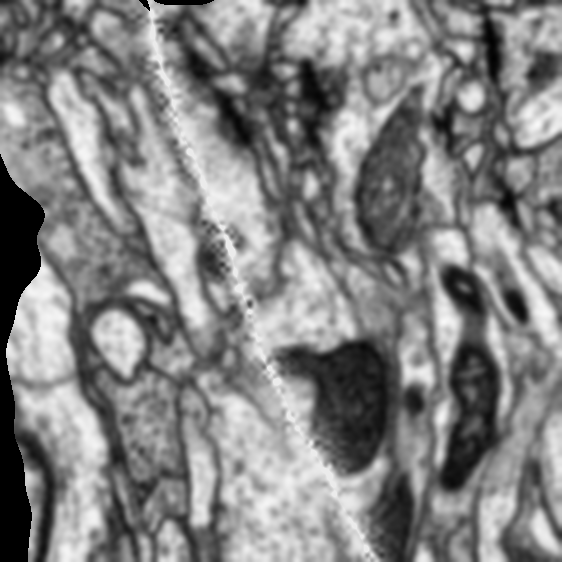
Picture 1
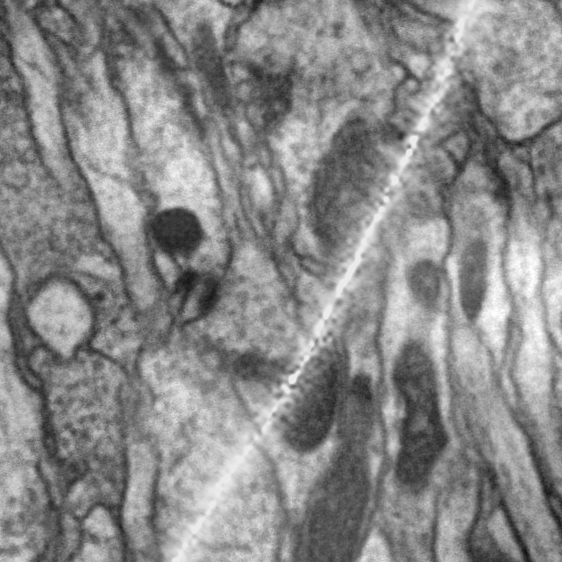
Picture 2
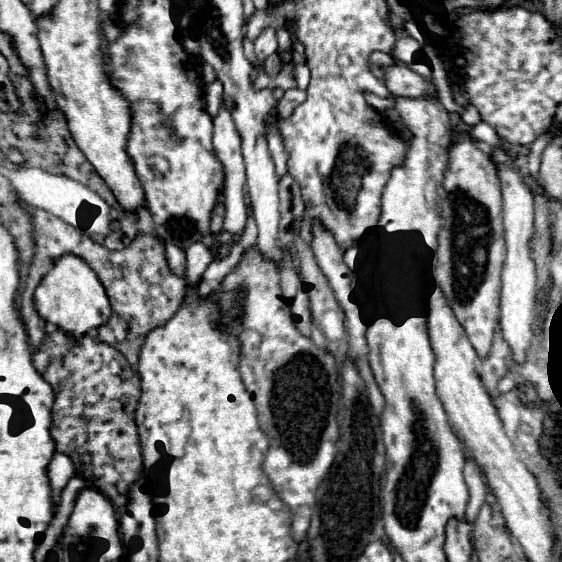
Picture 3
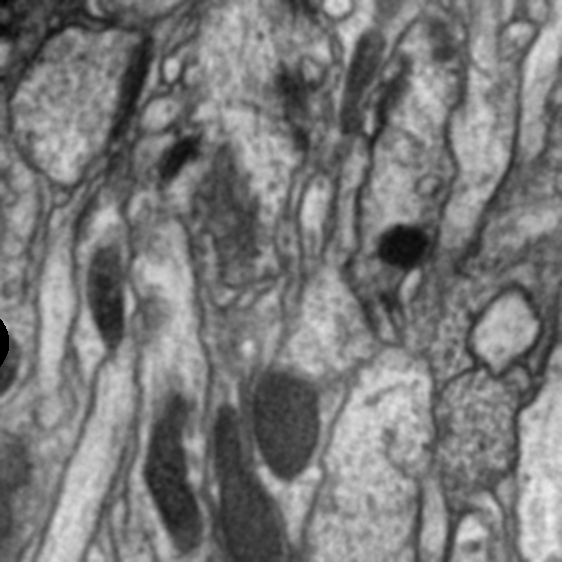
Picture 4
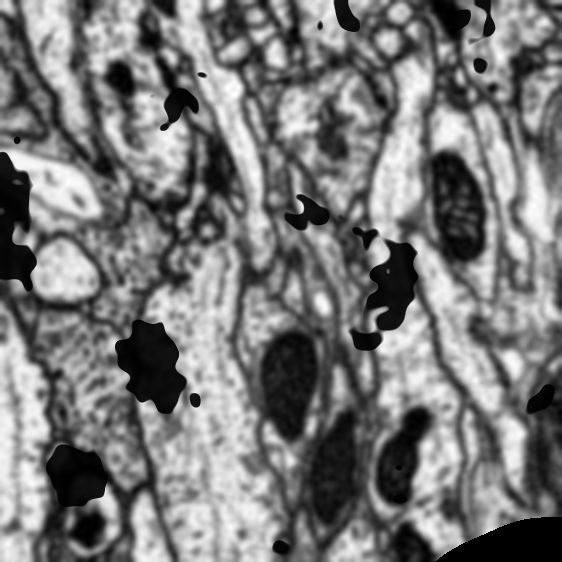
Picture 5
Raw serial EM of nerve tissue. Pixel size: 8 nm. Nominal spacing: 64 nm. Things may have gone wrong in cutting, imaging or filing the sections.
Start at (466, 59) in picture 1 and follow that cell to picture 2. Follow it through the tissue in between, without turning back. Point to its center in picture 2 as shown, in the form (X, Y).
(415, 59)

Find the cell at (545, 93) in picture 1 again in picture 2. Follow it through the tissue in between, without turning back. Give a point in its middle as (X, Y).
(516, 54)

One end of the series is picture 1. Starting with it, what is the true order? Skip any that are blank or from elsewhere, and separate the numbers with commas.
1, 2, 4, 3, 5

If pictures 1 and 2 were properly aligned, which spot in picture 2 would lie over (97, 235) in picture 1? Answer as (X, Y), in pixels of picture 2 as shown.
(44, 203)

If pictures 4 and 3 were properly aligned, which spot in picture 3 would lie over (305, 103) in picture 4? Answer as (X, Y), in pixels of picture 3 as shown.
(271, 75)

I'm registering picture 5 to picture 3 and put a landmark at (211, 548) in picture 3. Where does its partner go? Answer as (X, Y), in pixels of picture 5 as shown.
(214, 517)

